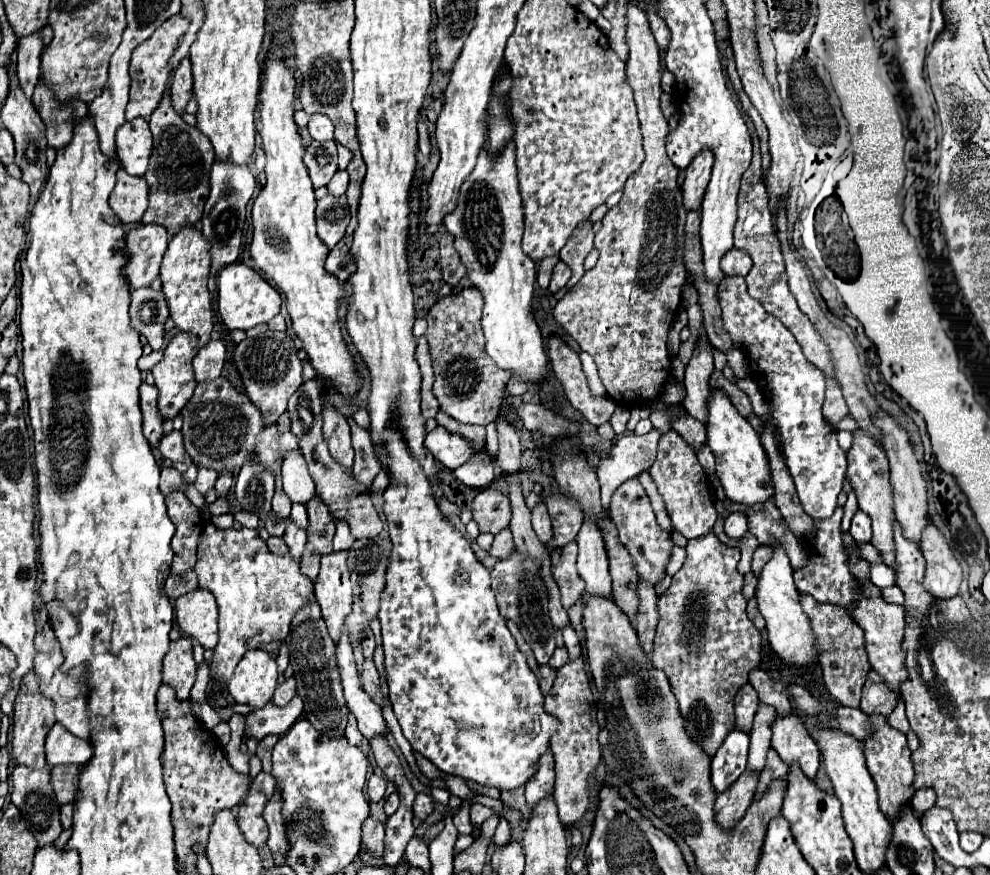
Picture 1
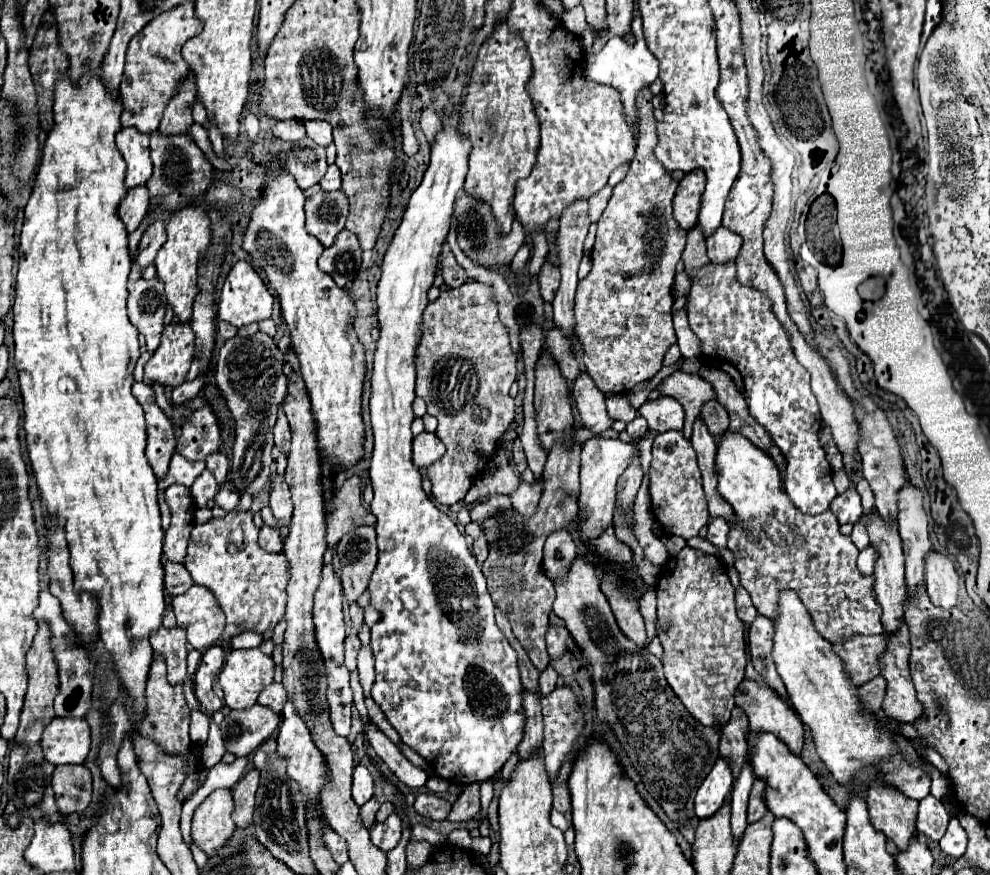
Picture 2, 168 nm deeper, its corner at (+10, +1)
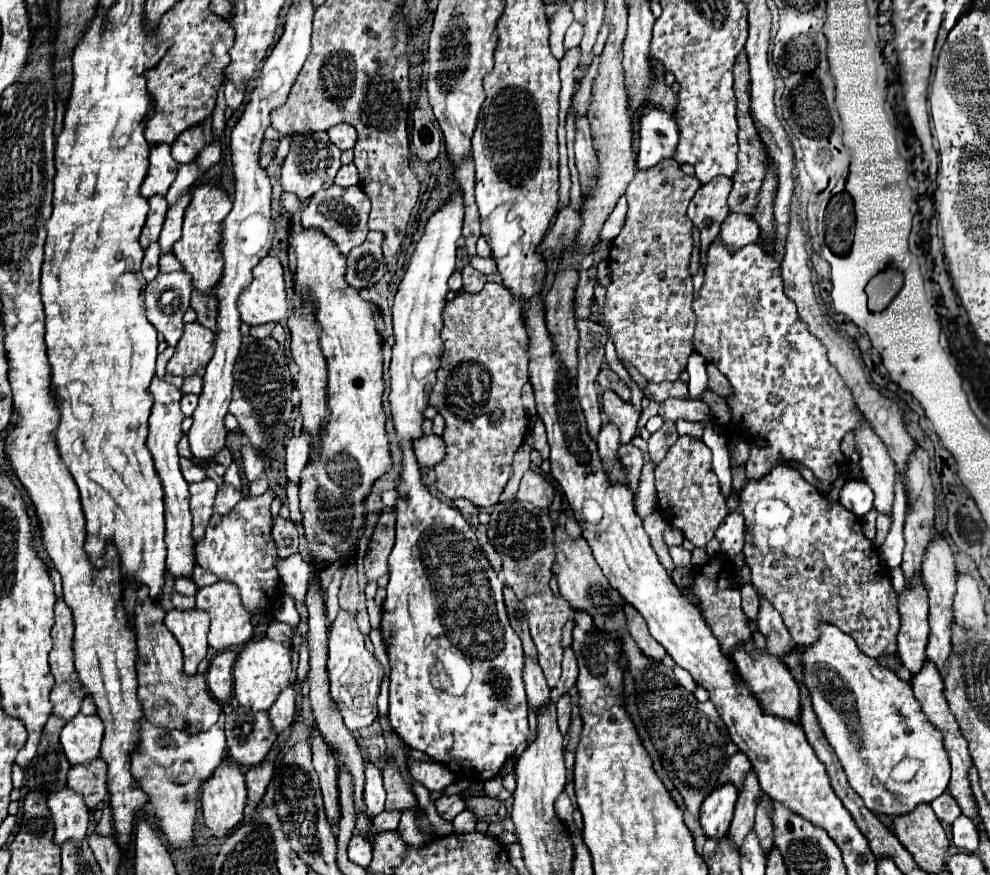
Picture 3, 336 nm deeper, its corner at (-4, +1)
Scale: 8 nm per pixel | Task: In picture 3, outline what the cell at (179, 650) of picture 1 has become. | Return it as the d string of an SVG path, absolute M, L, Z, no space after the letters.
M170 610L166 614L166 626L176 636L182 652L184 652L184 672L188 676L196 674L198 664L206 658L208 652L208 626L210 616L202 610Z

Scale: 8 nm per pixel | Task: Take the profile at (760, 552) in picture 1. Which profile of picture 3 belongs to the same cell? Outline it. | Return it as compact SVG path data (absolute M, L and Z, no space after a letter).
M788 464L776 466L758 482L748 482L740 492L740 508L746 520L744 554L750 572L754 572L754 586L780 612L796 646L806 648L814 644L814 626L826 622L836 624L844 634L852 636L866 656L878 658L880 654L898 652L896 636L900 630L900 614L896 594L880 562L878 548L862 532L862 518L852 516L840 502L832 504L824 500L824 496Z

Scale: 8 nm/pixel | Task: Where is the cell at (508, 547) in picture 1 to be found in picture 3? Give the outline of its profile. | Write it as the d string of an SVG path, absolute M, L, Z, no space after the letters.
M484 544L484 546L482 546L482 552L484 552L484 556L488 558L488 562L492 564L492 568L498 572L498 570L502 568L502 562L500 562L498 552L492 548L492 544Z

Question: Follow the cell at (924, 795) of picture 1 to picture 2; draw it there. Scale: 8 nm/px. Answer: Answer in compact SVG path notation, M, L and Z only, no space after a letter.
M790 588L778 594L772 660L782 682L786 684L786 690L796 712L800 714L800 720L812 730L820 760L838 782L850 784L852 778L860 776L864 764L882 762L886 782L900 788L908 798L922 800L930 794L930 776L924 770L906 764L890 742L886 730L874 718L874 714L862 708L858 700L858 688L852 686L850 680L846 680L842 662L832 652L832 644L818 634L804 604Z

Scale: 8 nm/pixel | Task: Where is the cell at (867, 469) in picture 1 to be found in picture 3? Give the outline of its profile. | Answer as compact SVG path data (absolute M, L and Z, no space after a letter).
M918 578L900 594L898 610L902 618L902 628L898 634L898 658L910 670L910 674L916 674L924 666L924 648L928 644L928 594Z

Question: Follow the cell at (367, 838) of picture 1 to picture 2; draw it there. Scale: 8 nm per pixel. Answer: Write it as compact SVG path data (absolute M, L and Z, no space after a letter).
M374 800L360 806L360 818L368 830L376 824L376 812L378 812L378 802L374 802Z

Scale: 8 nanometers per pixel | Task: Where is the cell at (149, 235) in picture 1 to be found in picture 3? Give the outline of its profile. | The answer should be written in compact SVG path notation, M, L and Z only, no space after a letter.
M186 192L174 204L170 204L168 214L166 214L166 222L164 222L164 228L160 232L160 240L158 240L162 252L170 252L172 250L172 244L176 240L180 240L180 236L182 236L182 216L184 216L186 206L190 204L190 196L192 194Z

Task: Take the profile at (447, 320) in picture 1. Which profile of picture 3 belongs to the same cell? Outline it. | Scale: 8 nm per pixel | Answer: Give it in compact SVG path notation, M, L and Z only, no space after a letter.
M488 282L482 292L460 292L444 306L442 328L442 356L438 368L438 380L428 388L428 404L442 414L446 428L442 440L446 444L446 456L434 466L436 488L454 498L466 498L478 508L498 504L508 480L512 478L512 458L524 440L528 416L522 408L520 388L528 382L528 354L526 354L526 328L520 318L520 302L502 286Z

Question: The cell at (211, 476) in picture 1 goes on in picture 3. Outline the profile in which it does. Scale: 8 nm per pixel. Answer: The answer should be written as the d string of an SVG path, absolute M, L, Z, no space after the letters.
M182 458L182 460L180 460L180 472L182 472L182 476L184 476L184 480L186 480L188 484L192 484L192 482L202 482L202 480L206 478L206 468L196 466L196 464L190 462L188 458Z

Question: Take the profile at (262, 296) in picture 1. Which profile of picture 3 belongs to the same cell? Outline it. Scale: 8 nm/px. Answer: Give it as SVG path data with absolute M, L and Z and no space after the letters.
M266 256L254 268L254 280L238 298L242 322L250 326L280 322L286 316L286 290L282 264L276 256Z

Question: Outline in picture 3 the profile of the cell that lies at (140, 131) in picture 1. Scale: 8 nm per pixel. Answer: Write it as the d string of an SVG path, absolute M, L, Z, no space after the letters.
M168 144L152 146L150 170L148 170L148 176L140 188L140 194L144 198L156 196L156 194L166 196L174 178L176 178L176 162L170 156L170 146Z

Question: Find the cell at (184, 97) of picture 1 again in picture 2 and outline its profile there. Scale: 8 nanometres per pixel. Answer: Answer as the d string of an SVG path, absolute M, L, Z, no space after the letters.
M192 76L178 84L176 94L166 104L166 112L160 120L162 134L180 134L192 126L192 104L196 102L196 88Z

